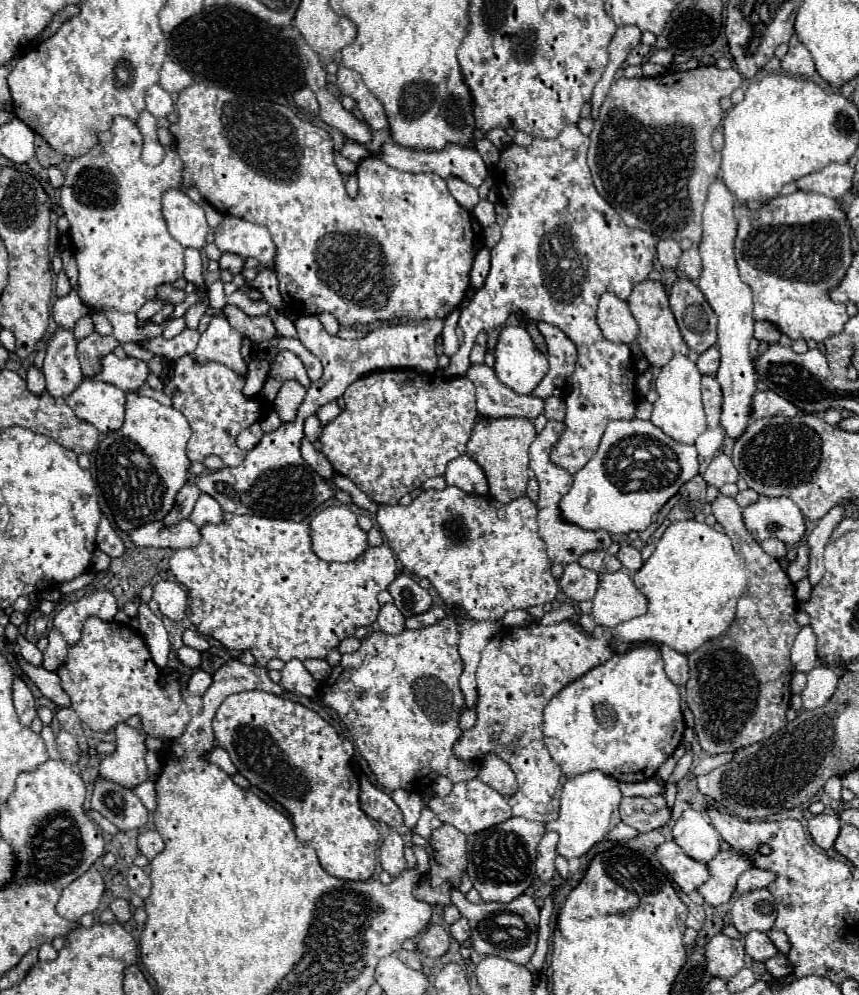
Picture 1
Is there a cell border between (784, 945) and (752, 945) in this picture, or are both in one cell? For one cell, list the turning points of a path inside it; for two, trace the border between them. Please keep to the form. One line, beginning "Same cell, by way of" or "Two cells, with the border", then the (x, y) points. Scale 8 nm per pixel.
Two cells, with the border (767, 933), (767, 936), (771, 939), (771, 942), (773, 942), (773, 944), (775, 945), (775, 948), (777, 948), (778, 953)

